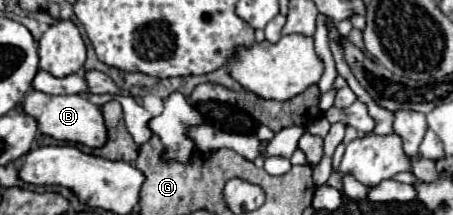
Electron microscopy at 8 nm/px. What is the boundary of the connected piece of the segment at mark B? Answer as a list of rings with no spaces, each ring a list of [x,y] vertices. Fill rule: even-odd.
[[[32,91],[24,97],[24,111],[38,121],[38,129],[58,141],[82,143],[86,147],[102,147],[106,143],[106,127],[100,107],[92,105],[86,95],[46,95]]]

